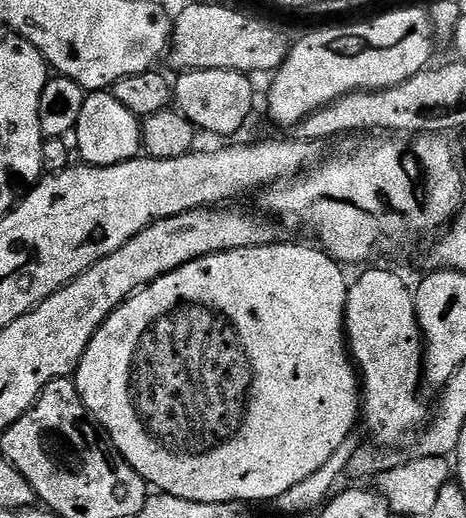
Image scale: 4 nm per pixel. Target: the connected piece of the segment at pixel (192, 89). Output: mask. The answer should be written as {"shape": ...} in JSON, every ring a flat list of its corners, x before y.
{"shape":[[189,69,178,74,173,81,173,105,194,123,196,130,216,133,231,139,246,123,255,109,255,89,246,73,220,69]]}

